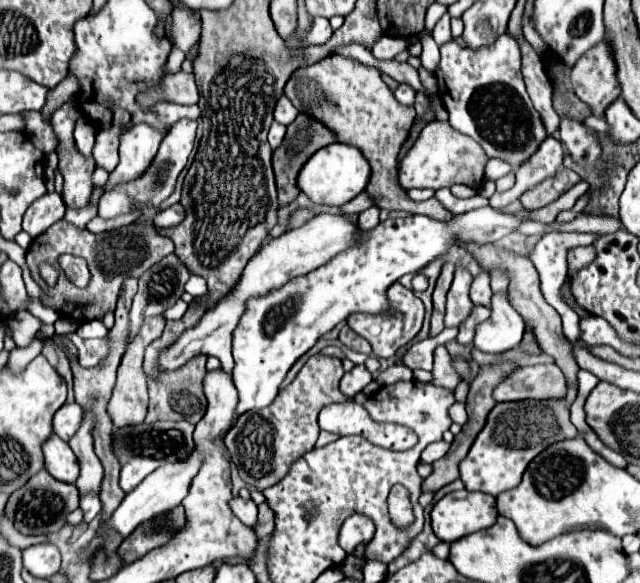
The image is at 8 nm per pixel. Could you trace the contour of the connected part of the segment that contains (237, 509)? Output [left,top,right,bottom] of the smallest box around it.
[230,497,258,527]

